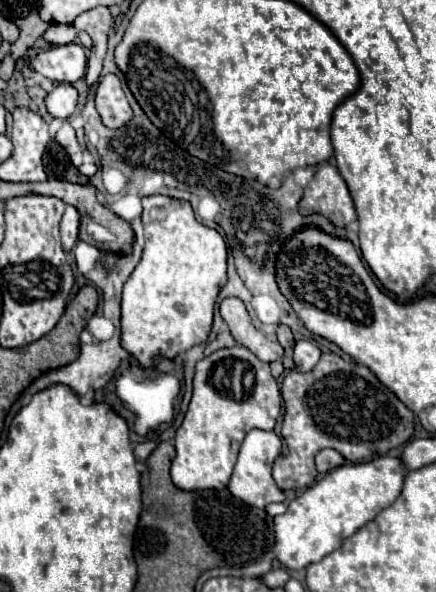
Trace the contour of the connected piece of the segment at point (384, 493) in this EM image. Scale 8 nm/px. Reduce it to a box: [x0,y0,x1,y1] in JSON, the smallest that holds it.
[273,456,405,570]

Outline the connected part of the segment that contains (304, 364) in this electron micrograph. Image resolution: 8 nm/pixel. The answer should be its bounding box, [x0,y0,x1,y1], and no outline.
[293,340,321,372]

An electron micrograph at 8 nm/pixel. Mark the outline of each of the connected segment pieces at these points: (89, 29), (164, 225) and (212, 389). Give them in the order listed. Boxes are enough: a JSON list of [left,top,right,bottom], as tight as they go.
[[73,6,111,84],[121,196,227,368],[171,346,281,490]]

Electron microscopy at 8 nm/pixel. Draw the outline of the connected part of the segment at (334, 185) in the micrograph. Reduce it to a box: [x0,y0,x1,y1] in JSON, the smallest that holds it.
[299,162,357,228]

